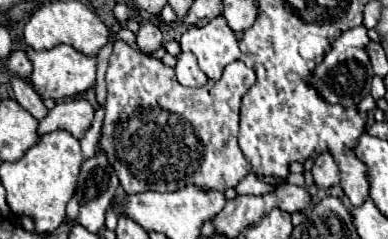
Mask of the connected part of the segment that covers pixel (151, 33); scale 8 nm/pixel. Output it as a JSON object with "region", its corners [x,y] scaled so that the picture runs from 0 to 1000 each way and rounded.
{"region":[[[389,92],[369,100],[353,142],[353,184],[358,184],[363,218],[374,218],[374,226],[399,218],[405,201],[415,201],[415,126]]]}

